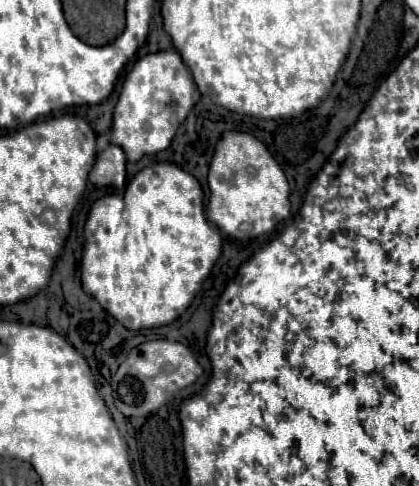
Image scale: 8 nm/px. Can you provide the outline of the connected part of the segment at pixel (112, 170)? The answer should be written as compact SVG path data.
M109 144L99 156L89 174L89 180L95 186L125 186L125 154L119 146Z

